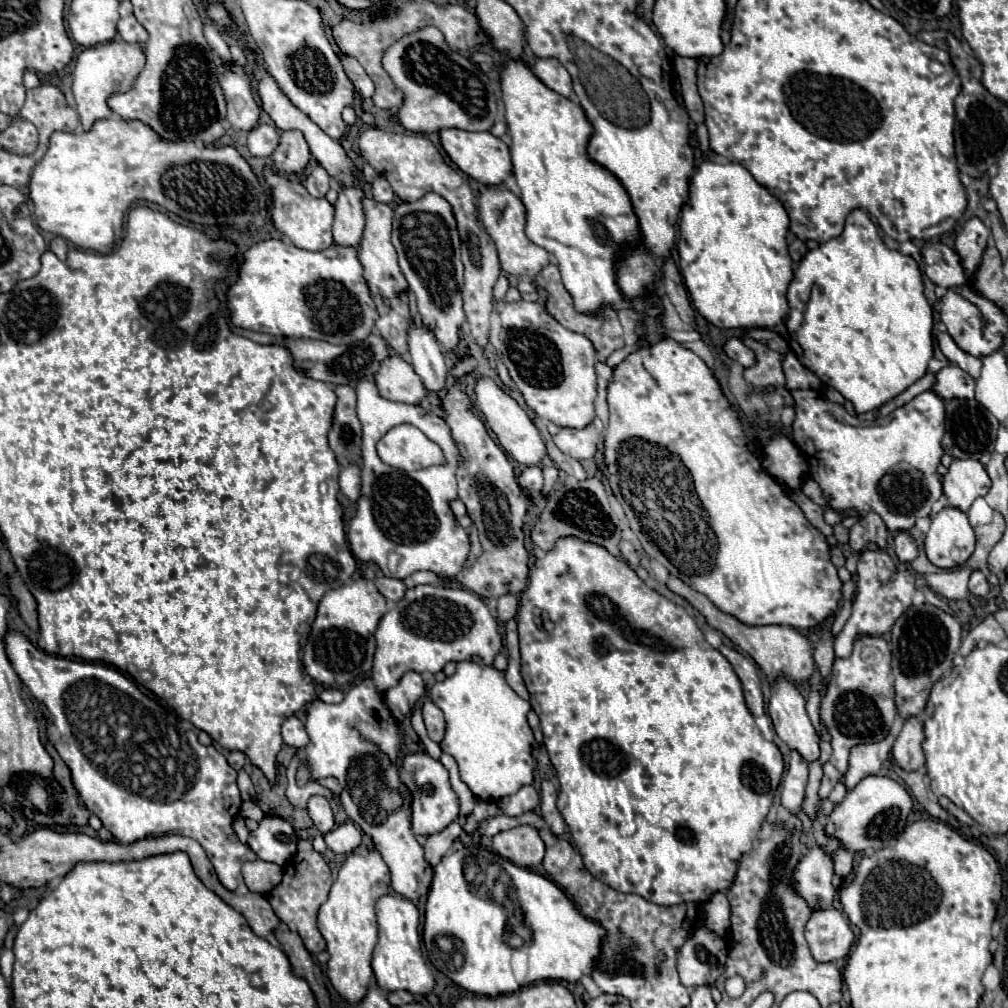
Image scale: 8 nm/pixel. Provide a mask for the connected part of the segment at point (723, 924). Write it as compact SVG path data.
M715 892L711 900L703 906L707 910L707 928L715 928L719 936L727 936L727 924L729 922L729 902L723 892Z

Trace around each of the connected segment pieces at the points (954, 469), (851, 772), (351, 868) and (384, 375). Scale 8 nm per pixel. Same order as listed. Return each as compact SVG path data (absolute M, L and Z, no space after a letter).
M955 458L943 476L943 492L951 506L967 510L975 498L989 492L991 480L985 466L979 460L959 460Z
M889 734L883 742L861 744L859 748L853 748L851 758L849 758L849 770L843 776L845 788L853 790L863 778L877 774L881 770L883 762L889 758L893 742L895 742L895 738Z
M369 850L365 854L351 852L347 854L337 880L331 886L327 902L319 908L317 924L327 942L327 952L331 954L327 962L327 976L333 988L349 1002L355 1004L371 982L371 954L377 944L377 918L375 918L375 902L389 892L391 876L389 868L383 862L377 850Z
M399 356L383 360L379 372L375 374L375 382L385 400L403 404L419 404L427 392L411 364Z

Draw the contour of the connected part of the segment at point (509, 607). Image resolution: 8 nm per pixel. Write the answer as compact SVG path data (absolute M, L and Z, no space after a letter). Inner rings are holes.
M505 594L497 600L497 618L499 622L507 622L517 614L517 596L513 594Z

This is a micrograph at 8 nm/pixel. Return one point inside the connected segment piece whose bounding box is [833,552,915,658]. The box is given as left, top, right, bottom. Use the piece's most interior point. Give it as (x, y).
(884, 592)

